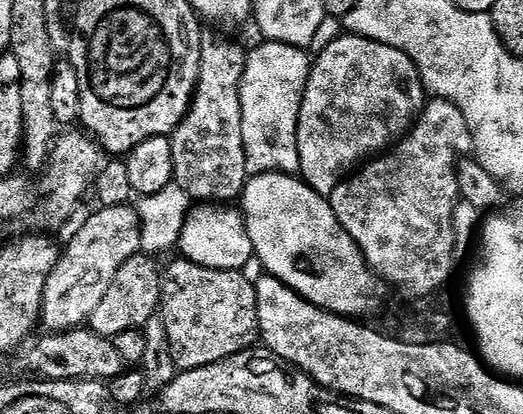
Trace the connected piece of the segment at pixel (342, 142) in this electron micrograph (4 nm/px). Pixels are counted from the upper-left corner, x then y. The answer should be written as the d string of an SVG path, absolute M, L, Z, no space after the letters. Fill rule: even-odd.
M343 36L334 38L320 54L315 54L297 123L298 157L301 159L299 176L314 191L325 195L332 194L361 163L399 141L412 128L426 104L426 90L410 55L374 39Z

